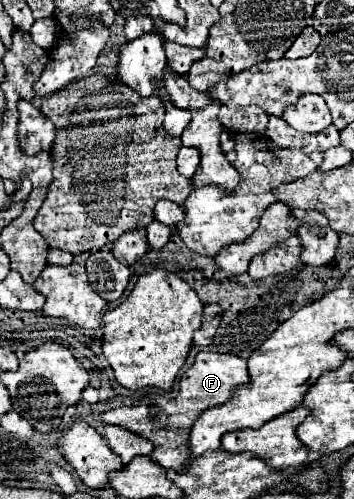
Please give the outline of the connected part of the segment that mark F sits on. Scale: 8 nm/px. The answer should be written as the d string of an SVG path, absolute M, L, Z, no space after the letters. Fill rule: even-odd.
M199 352L195 358L195 364L183 372L179 380L179 396L175 400L165 400L159 394L147 394L139 406L127 408L115 408L111 412L101 414L103 424L117 424L129 432L135 432L147 440L153 442L155 450L151 454L151 460L161 464L167 470L173 470L177 474L183 474L187 468L187 462L193 458L189 450L189 430L195 424L195 420L209 408L225 404L233 390L241 384L249 382L247 372L247 360L233 356L233 354L219 354L219 352Z

